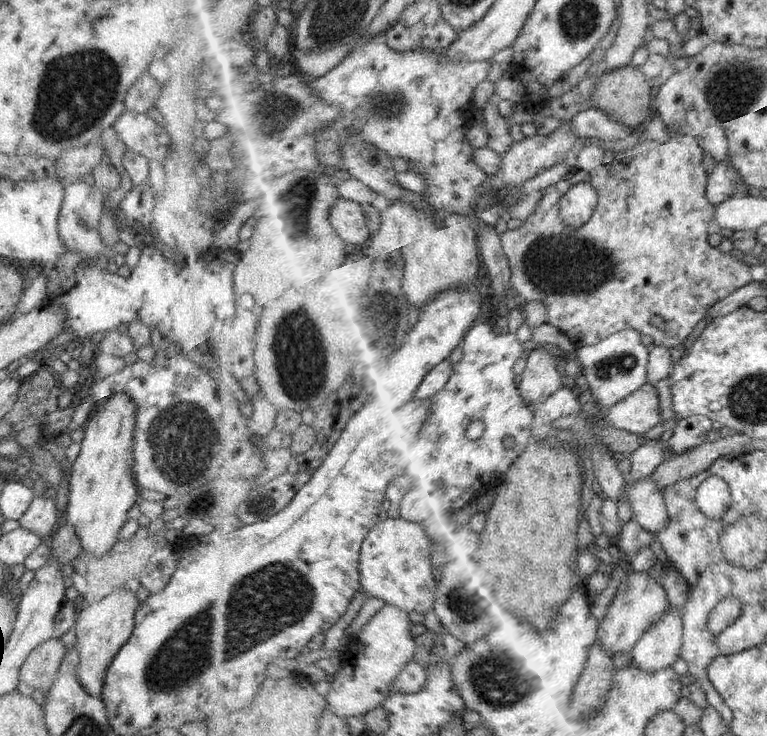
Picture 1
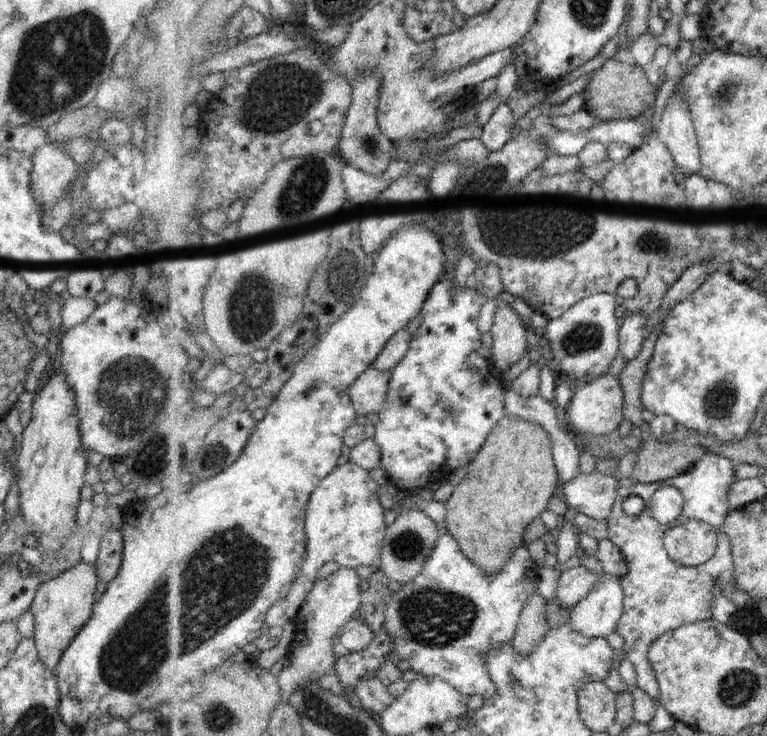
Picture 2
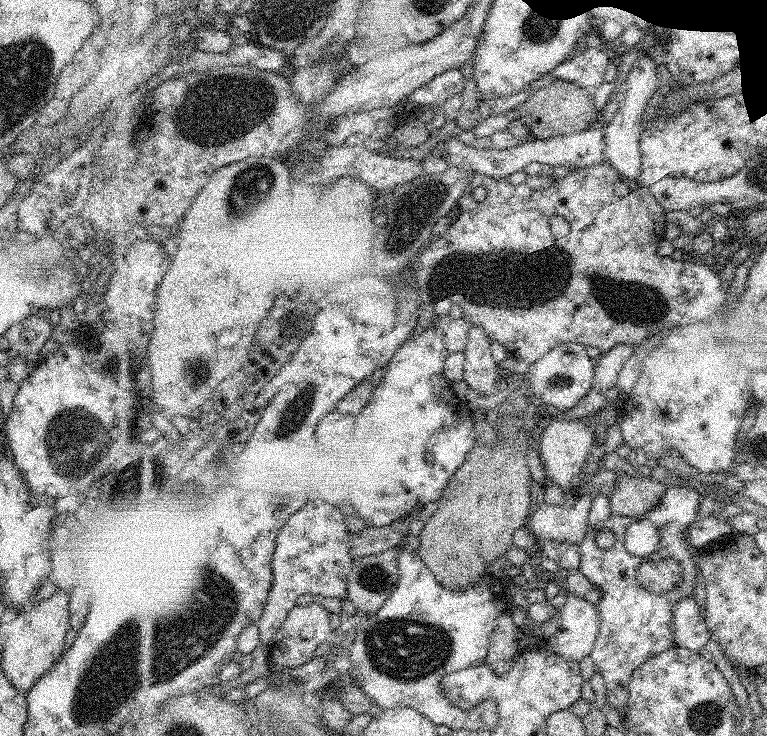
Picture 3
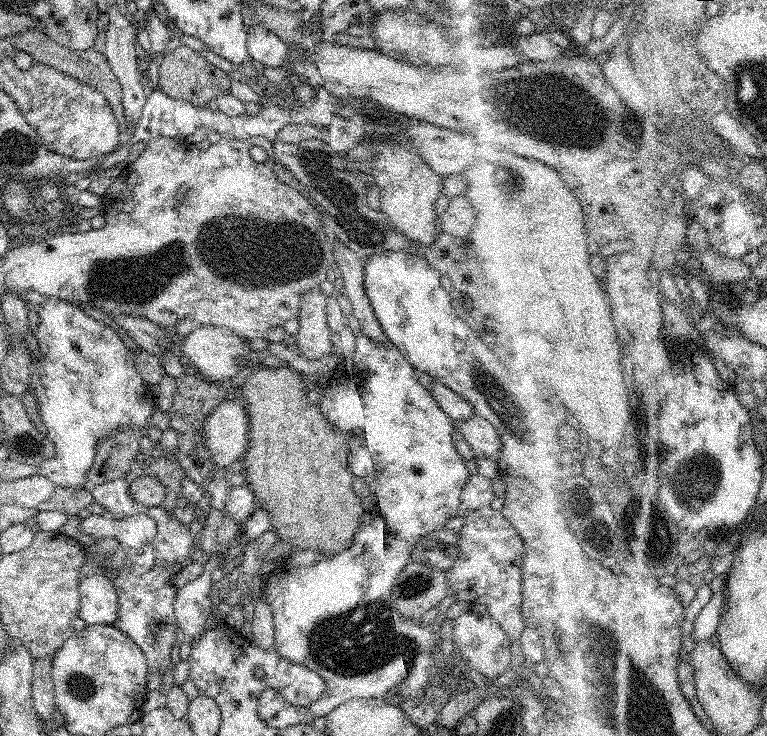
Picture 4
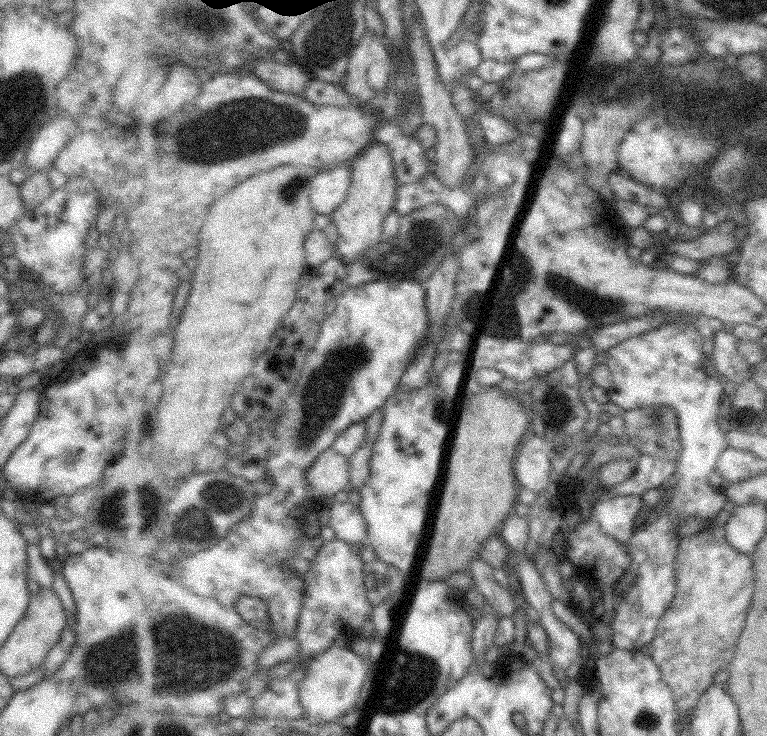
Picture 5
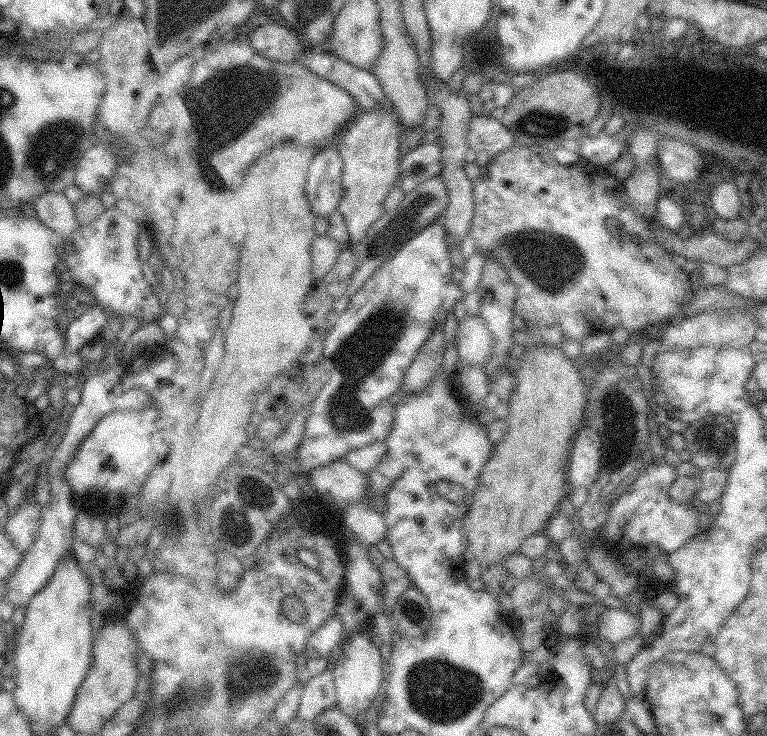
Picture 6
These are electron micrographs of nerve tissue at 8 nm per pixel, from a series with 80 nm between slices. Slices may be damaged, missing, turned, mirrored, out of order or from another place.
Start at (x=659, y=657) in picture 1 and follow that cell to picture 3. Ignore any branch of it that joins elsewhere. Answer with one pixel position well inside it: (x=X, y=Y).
(x=577, y=639)

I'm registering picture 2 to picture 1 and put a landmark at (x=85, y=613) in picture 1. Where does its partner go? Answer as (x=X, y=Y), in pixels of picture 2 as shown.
(x=43, y=594)

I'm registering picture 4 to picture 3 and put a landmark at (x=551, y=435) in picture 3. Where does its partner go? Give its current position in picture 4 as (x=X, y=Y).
(x=232, y=415)

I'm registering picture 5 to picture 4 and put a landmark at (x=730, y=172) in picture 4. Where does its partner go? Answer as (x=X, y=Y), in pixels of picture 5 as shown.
(x=63, y=185)

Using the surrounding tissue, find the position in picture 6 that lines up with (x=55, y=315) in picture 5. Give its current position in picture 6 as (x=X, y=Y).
(x=118, y=320)

